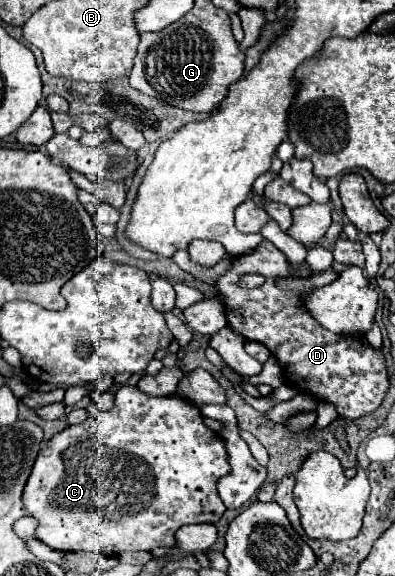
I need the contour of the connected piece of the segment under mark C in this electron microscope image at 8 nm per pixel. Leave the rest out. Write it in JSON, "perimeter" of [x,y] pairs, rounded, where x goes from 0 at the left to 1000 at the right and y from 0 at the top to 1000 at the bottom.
{"perimeter":[[[306,670],[281,712],[266,715],[230,701],[215,733],[170,740],[99,781],[58,851],[58,875],[68,892],[99,906],[89,934],[129,955],[220,955],[291,965],[316,955],[438,948],[443,924],[468,910],[544,910],[570,889],[544,837],[575,819],[565,767],[514,736],[499,705],[448,688],[387,691],[347,670]]]}

